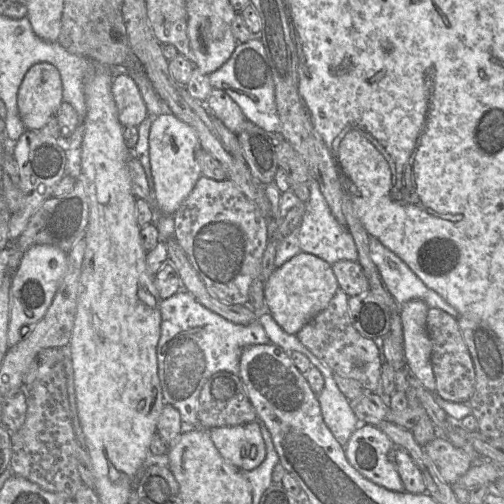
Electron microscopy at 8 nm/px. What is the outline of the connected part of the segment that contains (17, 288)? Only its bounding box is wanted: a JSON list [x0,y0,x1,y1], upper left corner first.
[8,244,67,348]

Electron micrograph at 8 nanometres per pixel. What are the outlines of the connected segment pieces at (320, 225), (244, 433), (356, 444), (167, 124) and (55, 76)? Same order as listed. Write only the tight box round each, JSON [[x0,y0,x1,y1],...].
[[299,179,359,264],[209,420,266,472],[344,424,404,492],[149,114,204,215],[17,62,62,130]]

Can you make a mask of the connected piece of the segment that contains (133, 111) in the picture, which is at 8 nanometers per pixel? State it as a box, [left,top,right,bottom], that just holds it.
[111,71,149,127]

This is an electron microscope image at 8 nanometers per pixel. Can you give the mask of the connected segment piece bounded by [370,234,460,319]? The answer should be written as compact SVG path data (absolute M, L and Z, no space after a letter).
M370 234L370 253L381 277L399 306L412 299L423 300L429 308L439 308L458 319L460 313L439 293L427 287L393 251Z

